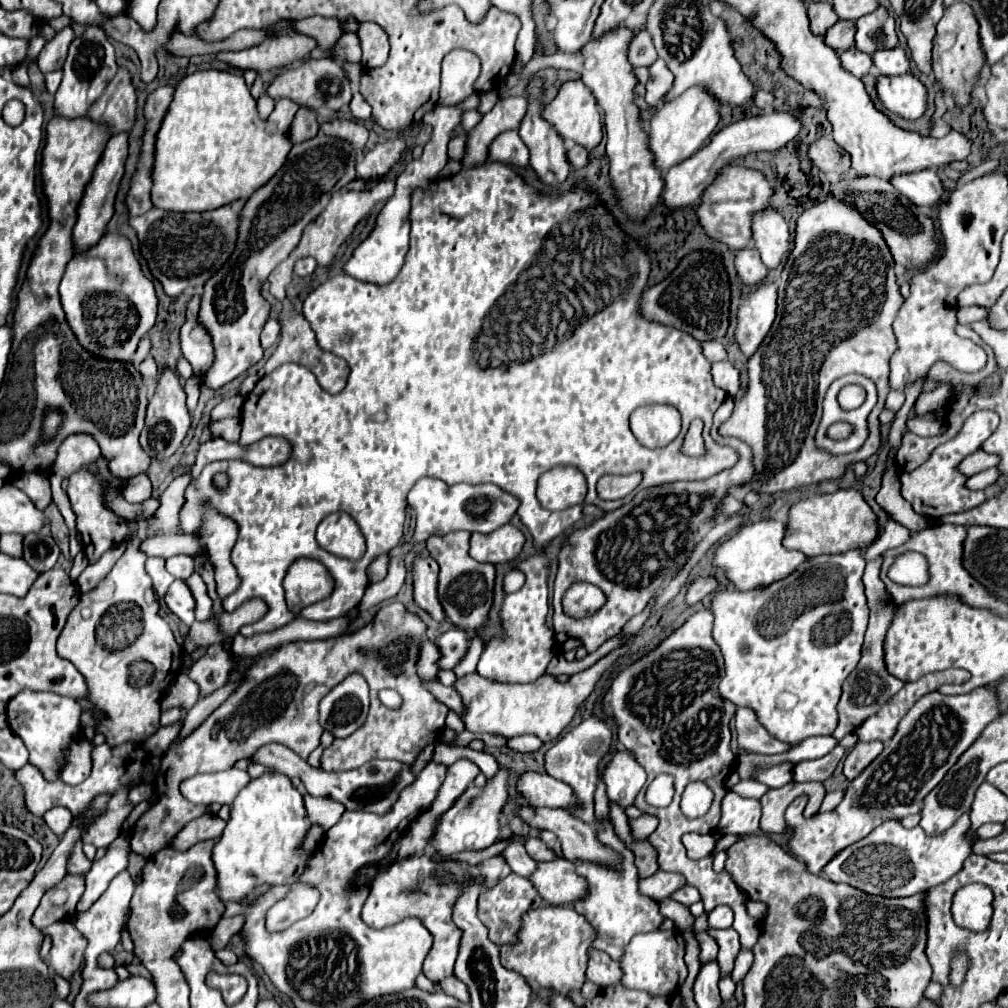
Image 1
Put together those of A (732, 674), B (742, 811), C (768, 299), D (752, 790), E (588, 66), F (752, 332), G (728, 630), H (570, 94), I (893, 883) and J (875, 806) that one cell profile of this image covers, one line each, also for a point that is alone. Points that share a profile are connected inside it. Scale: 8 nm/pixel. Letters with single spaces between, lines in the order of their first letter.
A G
B
C F
D
E
H
I
J

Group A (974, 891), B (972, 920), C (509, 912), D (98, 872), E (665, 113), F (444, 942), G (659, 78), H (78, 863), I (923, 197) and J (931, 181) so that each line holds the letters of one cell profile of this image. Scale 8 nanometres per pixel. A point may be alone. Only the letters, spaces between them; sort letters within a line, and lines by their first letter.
A B
C
D
E
F
G
H
I J

